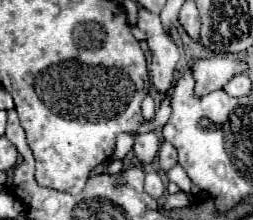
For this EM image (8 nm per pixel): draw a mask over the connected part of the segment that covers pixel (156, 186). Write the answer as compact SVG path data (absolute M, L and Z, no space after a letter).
M147 174L145 176L145 192L149 196L155 196L155 200L159 200L165 194L165 186L163 186L159 174Z

